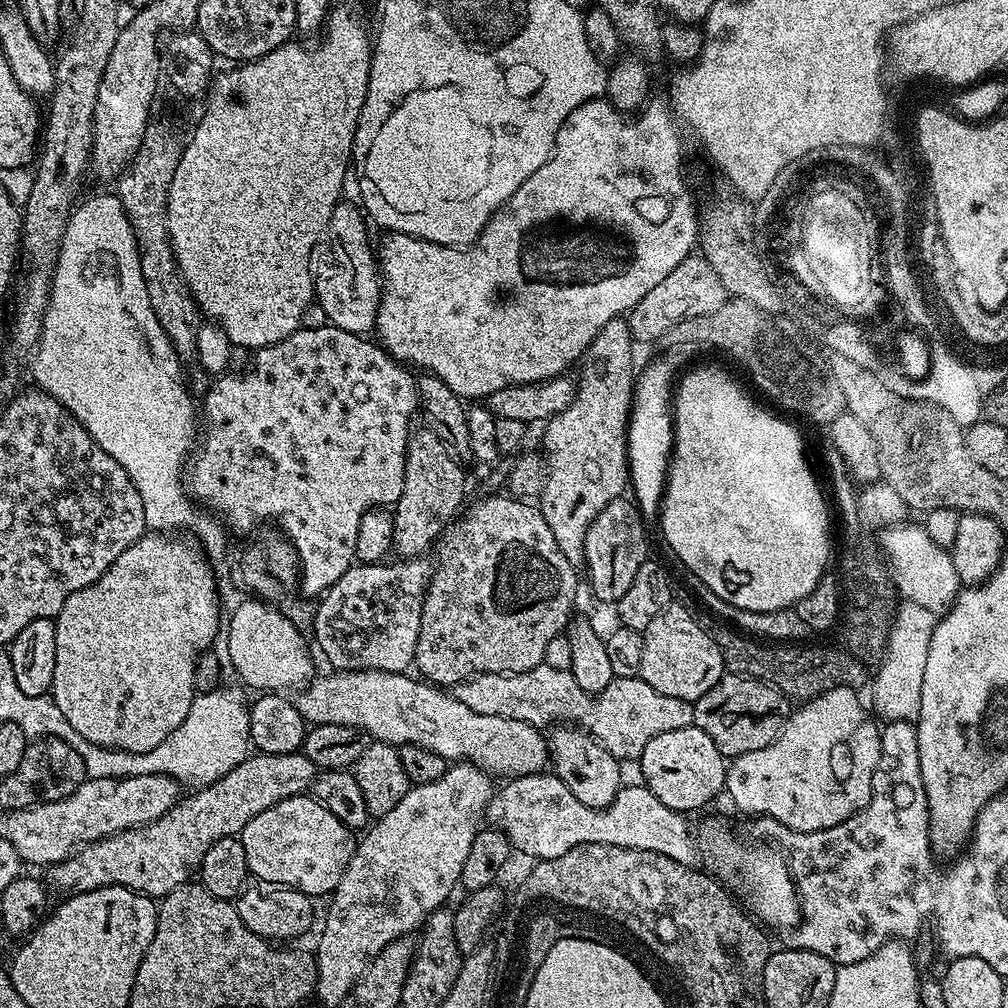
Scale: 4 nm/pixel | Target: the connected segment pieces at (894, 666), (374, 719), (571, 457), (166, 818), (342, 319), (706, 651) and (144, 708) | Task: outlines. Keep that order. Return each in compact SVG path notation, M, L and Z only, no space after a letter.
M903 601L888 628L887 646L875 669L870 689L875 715L883 721L915 721L921 710L923 671L926 670L930 638L936 629L937 615L922 606Z
M358 669L356 671L329 671L329 676L317 675L311 682L304 684L294 696L294 703L296 709L302 714L302 718L309 725L315 726L317 724L341 724L342 726L350 726L351 728L358 728L361 732L367 734L373 741L383 742L385 744L417 744L422 746L426 750L434 750L434 754L438 754L443 760L449 762L467 762L470 764L476 764L485 772L491 774L493 777L499 778L515 778L518 776L534 776L543 773L550 764L550 753L548 750L548 741L545 733L537 725L527 724L526 722L518 722L514 718L502 718L501 716L495 716L494 714L478 714L478 710L470 710L470 706L466 706L466 702L462 702L455 694L449 694L448 696L443 687L437 686L431 682L425 682L423 679L410 676L411 674L405 674L404 672L379 672L376 669Z
M615 316L610 322L606 322L606 326L602 326L602 330L594 338L594 342L589 346L588 351L582 357L582 365L580 376L576 380L576 393L570 402L570 406L566 406L566 410L562 410L551 420L543 425L544 428L544 448L543 455L546 457L546 475L544 478L544 490L538 497L538 507L540 513L546 518L546 526L550 526L550 534L554 534L554 542L558 542L558 550L562 550L562 554L566 554L566 558L573 566L584 564L584 543L586 542L586 532L590 530L590 526L594 522L594 518L598 518L598 514L602 510L606 510L606 506L610 506L610 502L621 499L625 495L626 489L629 487L628 479L628 417L632 414L632 389L634 387L634 368L632 372L632 347L634 341L632 332L628 329L628 321L624 316Z
M303 751L249 755L247 760L234 766L230 774L188 794L192 796L185 795L166 814L162 814L162 818L145 824L143 828L131 828L83 844L71 856L47 869L47 883L63 894L113 887L163 898L199 873L206 850L210 850L218 838L239 836L246 822L262 814L262 810L291 796L307 793L317 775L316 764L310 762Z
M347 202L336 205L328 227L317 240L310 258L313 297L317 307L324 311L327 321L337 331L350 336L365 335L375 327L382 291L374 244L368 241L369 225L365 213L357 205L356 208Z
M679 602L664 608L643 633L639 677L654 686L658 694L695 702L726 675L724 653L718 650L711 631L703 628Z
M152 530L141 536L138 542L134 542L122 553L119 558L107 568L95 582L70 594L62 606L60 613L54 618L56 626L56 653L54 654L54 678L50 695L53 702L62 710L62 718L86 738L86 742L97 744L103 748L117 748L123 752L145 752L154 750L158 742L166 739L166 734L178 730L190 714L192 697L197 691L196 686L196 662L203 652L209 651L213 647L212 639L216 633L221 631L218 624L221 605L213 601L212 580L209 579L208 568L204 567L199 557L185 548L185 543L181 538L172 534L165 534L160 530Z

